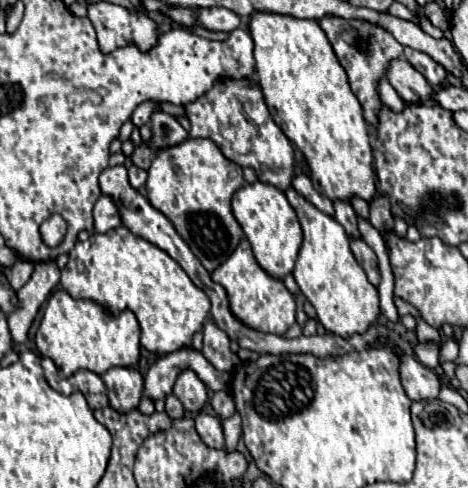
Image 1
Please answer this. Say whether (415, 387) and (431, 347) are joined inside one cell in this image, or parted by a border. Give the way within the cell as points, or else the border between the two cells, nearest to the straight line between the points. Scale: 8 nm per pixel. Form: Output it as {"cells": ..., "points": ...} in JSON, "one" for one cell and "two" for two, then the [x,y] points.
{"cells":"two","points":[[414,354],[418,362],[421,362],[422,364],[424,364],[424,366],[427,366],[428,368],[431,368],[434,371]]}

